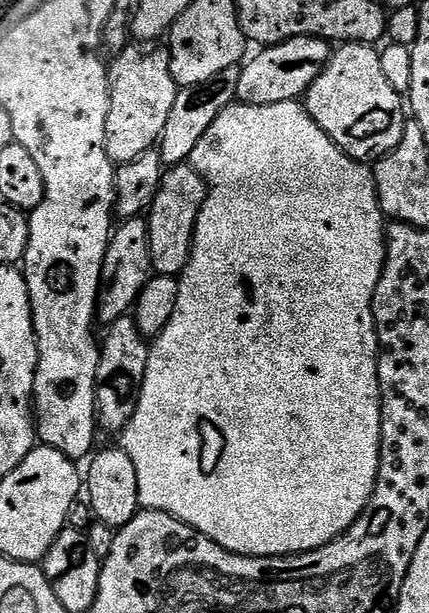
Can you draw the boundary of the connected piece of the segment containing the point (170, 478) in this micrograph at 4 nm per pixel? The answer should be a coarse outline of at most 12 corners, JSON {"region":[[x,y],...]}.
{"region":[[225,107],[122,449],[243,557],[375,490],[375,174]]}

